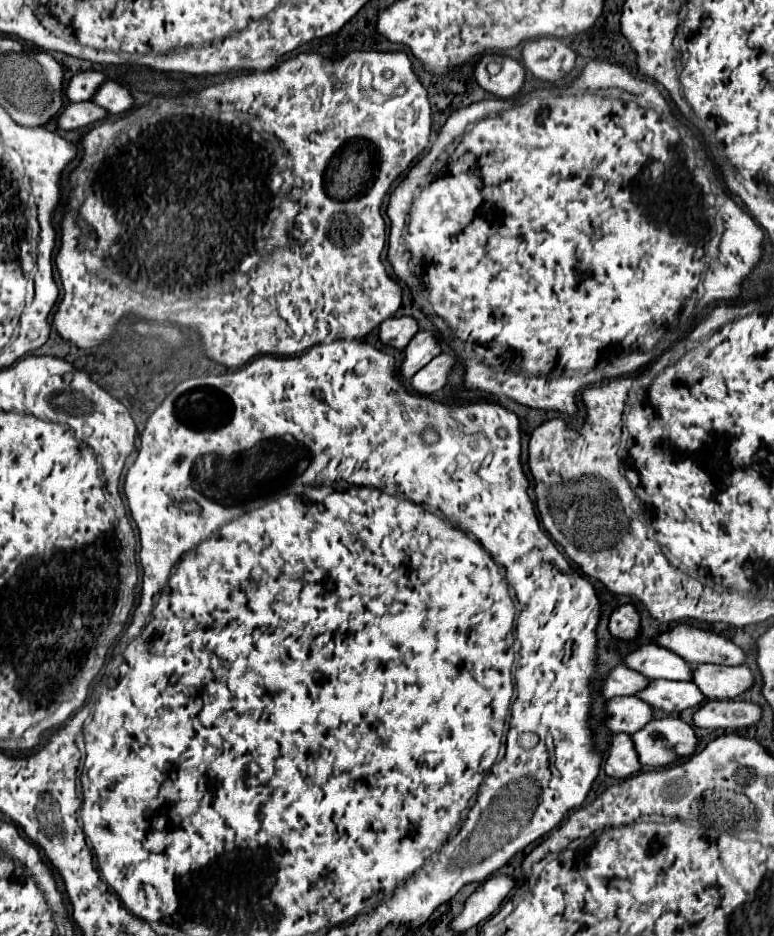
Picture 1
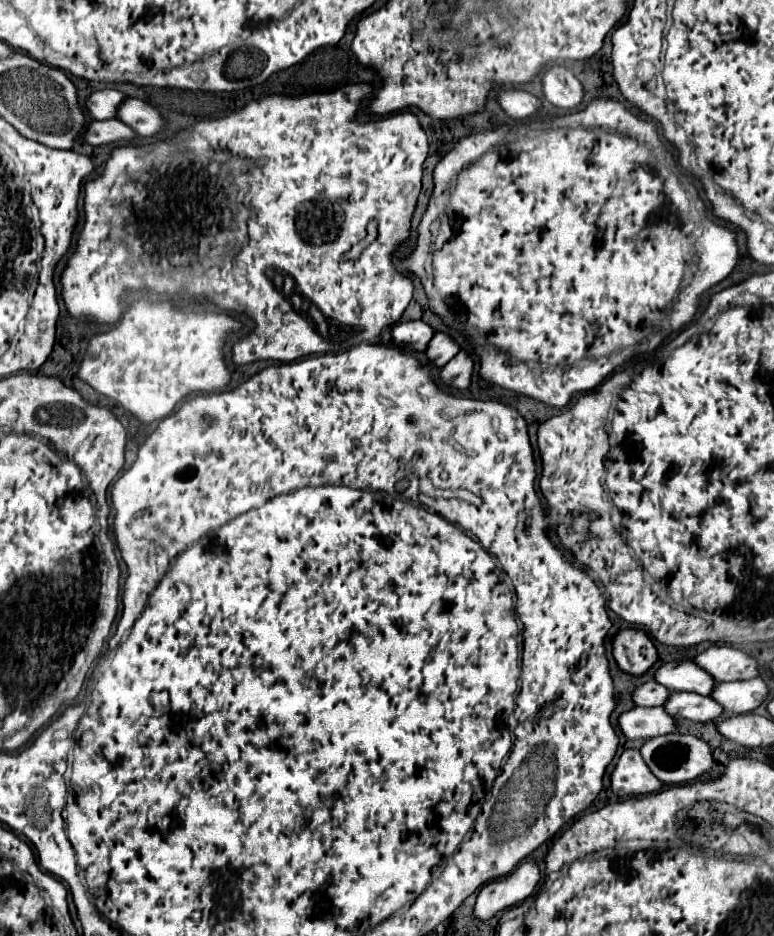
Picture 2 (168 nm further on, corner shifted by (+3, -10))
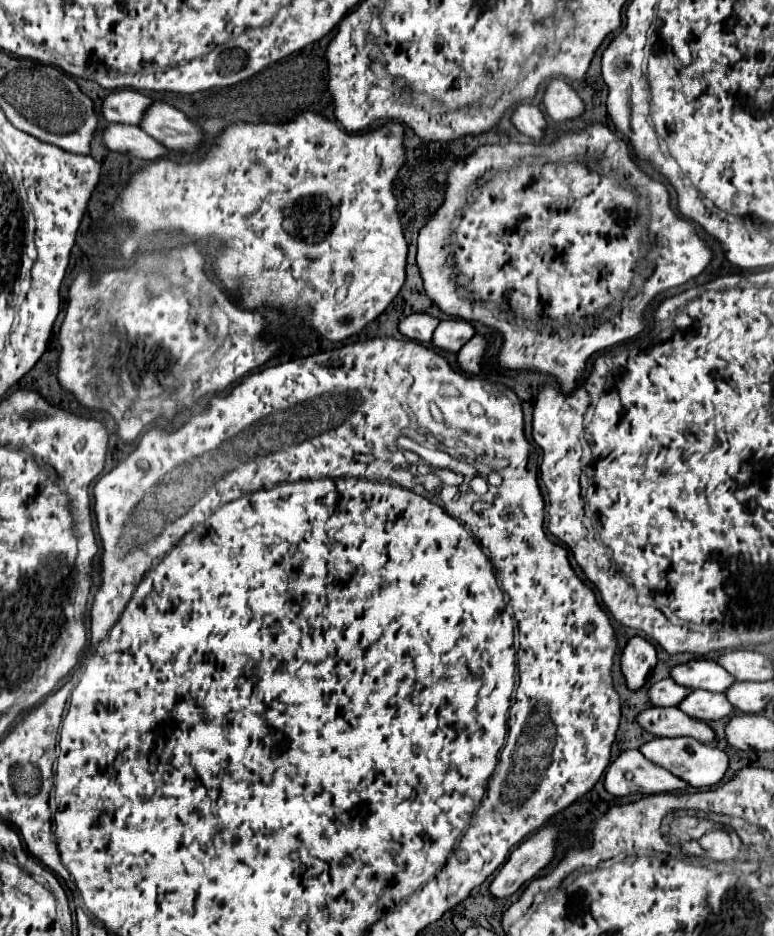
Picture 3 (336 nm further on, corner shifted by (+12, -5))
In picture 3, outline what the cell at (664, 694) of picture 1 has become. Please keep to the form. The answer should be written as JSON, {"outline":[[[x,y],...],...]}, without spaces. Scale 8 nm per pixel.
{"outline":[[[701,689],[691,691],[677,707],[689,717],[695,717],[701,721],[721,719],[733,711],[731,703],[725,699],[723,693],[711,693],[711,691],[701,691]]]}

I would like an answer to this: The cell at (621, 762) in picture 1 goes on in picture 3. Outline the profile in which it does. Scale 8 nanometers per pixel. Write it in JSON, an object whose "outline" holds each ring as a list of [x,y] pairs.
{"outline":[[[627,749],[623,751],[605,773],[605,789],[615,797],[625,797],[633,793],[653,795],[653,793],[669,793],[683,791],[689,785],[663,767],[649,763],[641,751]]]}

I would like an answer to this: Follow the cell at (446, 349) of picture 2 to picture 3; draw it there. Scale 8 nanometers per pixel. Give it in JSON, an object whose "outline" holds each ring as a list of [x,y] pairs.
{"outline":[[[455,319],[441,321],[433,333],[433,345],[443,351],[457,353],[463,347],[463,343],[467,343],[473,335],[475,335],[475,329],[467,321],[455,321]]]}

